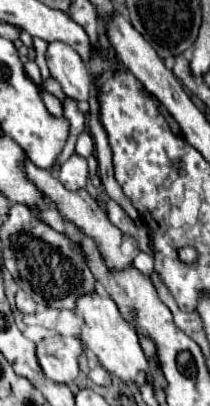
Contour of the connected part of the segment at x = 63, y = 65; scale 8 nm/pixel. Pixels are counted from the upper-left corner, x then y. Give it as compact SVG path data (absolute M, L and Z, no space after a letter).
M55 41L49 43L47 49L47 67L51 77L55 77L63 93L71 97L73 101L87 101L91 93L91 73L87 69L87 63L79 57L75 49L69 49L69 45Z

